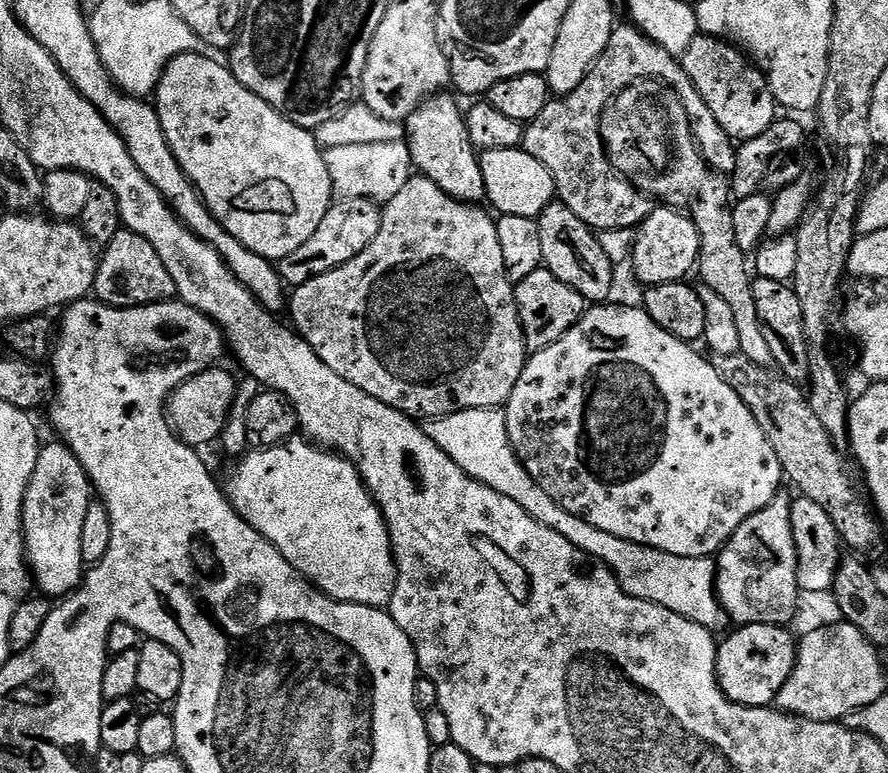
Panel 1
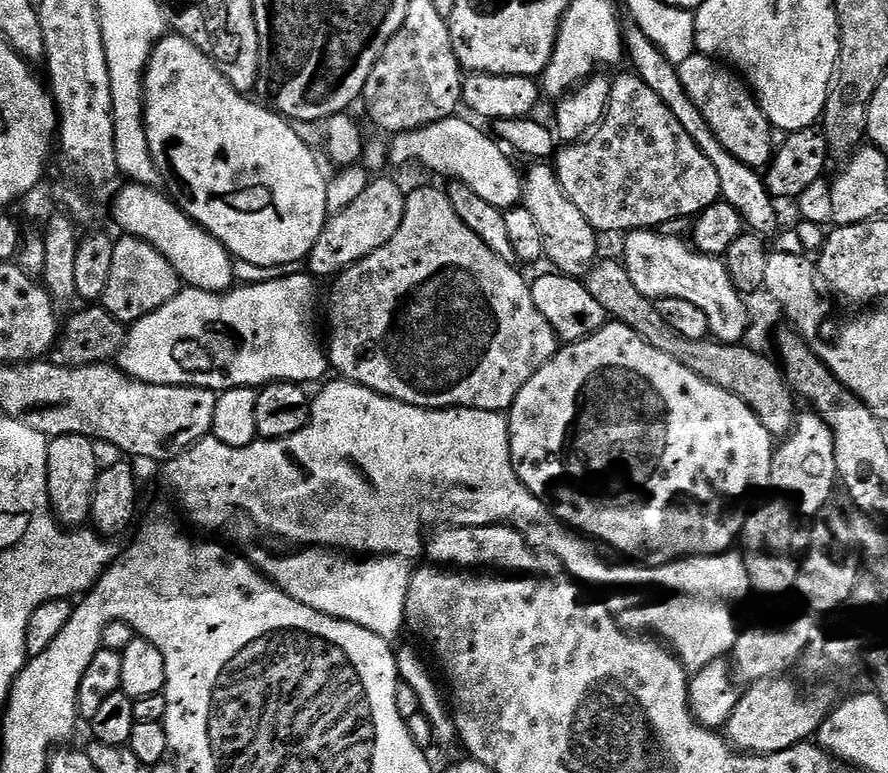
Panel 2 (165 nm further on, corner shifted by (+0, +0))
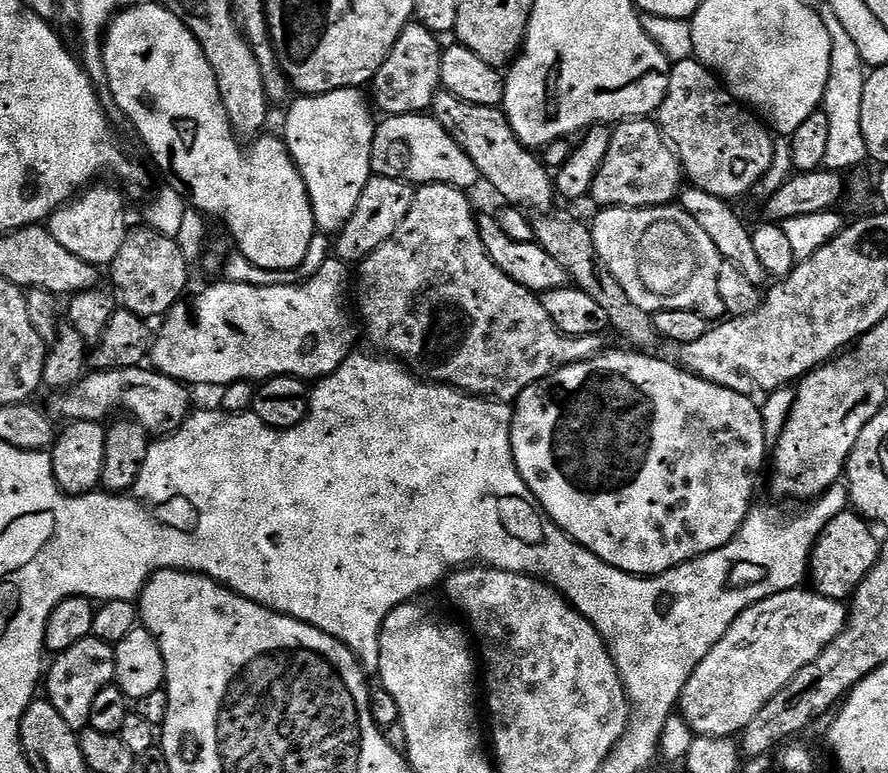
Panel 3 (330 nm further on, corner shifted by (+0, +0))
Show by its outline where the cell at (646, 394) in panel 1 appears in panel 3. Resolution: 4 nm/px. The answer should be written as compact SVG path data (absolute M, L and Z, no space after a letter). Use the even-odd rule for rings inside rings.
M605 350L599 356L593 356L591 360L557 368L546 379L540 380L516 397L512 413L512 452L529 488L548 511L548 516L564 533L573 536L579 544L610 566L621 568L635 576L660 576L688 560L696 560L726 546L740 533L740 527L744 525L748 513L754 507L752 499L756 496L760 471L763 468L765 471L766 461L770 456L770 435L764 426L758 404L756 406L754 401L747 400L743 391L722 388L675 363L667 364L654 356L643 356L640 353L643 351L630 351L634 352Z

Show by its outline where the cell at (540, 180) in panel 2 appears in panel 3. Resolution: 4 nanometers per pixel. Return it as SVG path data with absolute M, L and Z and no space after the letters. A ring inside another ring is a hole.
M441 91L439 95L436 97L436 103L434 105L434 115L437 120L440 121L440 125L445 128L447 132L450 133L454 139L456 139L459 144L462 145L462 147L466 150L466 154L470 159L476 163L478 166L478 170L480 171L481 177L485 181L489 180L490 183L493 184L494 187L496 187L496 192L500 196L505 196L506 199L508 199L507 203L512 206L519 206L525 210L533 210L532 208L537 208L538 211L547 213L549 209L547 210L548 207L551 206L552 204L552 199L557 199L558 193L554 187L554 176L553 173L550 171L549 173L547 172L546 169L544 169L544 164L542 161L539 160L538 157L535 156L534 153L535 151L529 150L525 144L516 137L516 132L515 130L512 129L512 123L508 121L507 115L499 107L491 108L490 106L478 106L477 104L471 104L470 102L466 102L462 98L458 98L454 94L446 91Z

